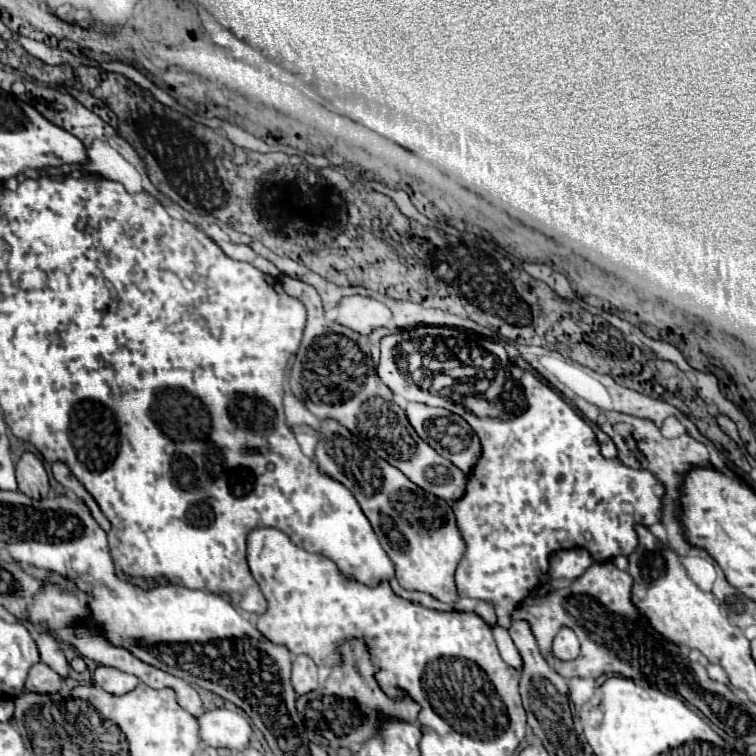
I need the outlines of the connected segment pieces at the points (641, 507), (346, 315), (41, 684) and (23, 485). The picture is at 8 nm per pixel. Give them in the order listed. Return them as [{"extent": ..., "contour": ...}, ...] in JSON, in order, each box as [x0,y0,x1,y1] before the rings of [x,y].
[{"extent":[378,326,664,629],"contour":[[[418,326],[414,330],[388,335],[382,339],[382,357],[378,365],[380,379],[392,389],[394,395],[402,395],[406,401],[420,401],[432,407],[444,407],[452,413],[464,417],[470,427],[478,433],[482,443],[482,455],[470,473],[468,487],[464,497],[460,497],[452,509],[460,535],[466,545],[466,553],[456,569],[456,589],[460,597],[472,597],[488,601],[496,609],[500,627],[508,629],[512,623],[512,613],[516,607],[530,595],[532,589],[542,585],[548,575],[548,555],[560,549],[584,547],[594,561],[610,561],[616,555],[630,555],[638,547],[636,525],[654,525],[662,519],[662,499],[664,485],[662,481],[646,469],[624,467],[618,459],[604,459],[596,433],[592,427],[556,393],[552,387],[542,383],[536,375],[526,369],[512,367],[510,387],[504,387],[504,411],[500,417],[478,417],[464,405],[456,405],[446,397],[432,395],[422,391],[408,375],[398,369],[396,347],[399,341],[421,339],[424,337],[456,338],[460,331],[444,326]]]},{"extent":[336,297,392,335],"contour":[[[344,297],[336,321],[360,335],[370,335],[376,327],[390,327],[392,311],[372,297]]]},{"extent":[26,663,64,693],"contour":[[[36,663],[28,671],[26,689],[34,693],[58,693],[64,679],[44,663]]]},{"extent":[16,453,48,499],"contour":[[[24,453],[20,457],[16,465],[16,479],[18,489],[32,499],[42,499],[42,495],[48,493],[48,475],[40,459],[32,453]]]}]

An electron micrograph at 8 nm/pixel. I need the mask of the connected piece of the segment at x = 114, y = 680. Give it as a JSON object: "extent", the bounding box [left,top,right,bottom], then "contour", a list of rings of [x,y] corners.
{"extent":[94,665,140,695],"contour":[[[104,665],[96,667],[94,679],[104,691],[108,691],[112,695],[124,695],[140,683],[140,679],[136,679],[134,675],[128,675],[128,673],[114,669],[114,667],[104,667]]]}

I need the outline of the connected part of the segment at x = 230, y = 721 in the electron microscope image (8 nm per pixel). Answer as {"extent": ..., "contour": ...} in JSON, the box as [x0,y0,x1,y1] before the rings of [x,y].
{"extent":[198,709,252,751],"contour":[[[214,709],[198,717],[200,737],[208,747],[242,751],[252,741],[252,725],[236,711]]]}

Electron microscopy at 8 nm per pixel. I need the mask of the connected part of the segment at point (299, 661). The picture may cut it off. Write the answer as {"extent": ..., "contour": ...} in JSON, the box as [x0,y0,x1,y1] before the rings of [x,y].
{"extent":[292,655,318,695],"contour":[[[298,655],[292,667],[292,685],[298,695],[304,695],[318,687],[318,667],[308,655]]]}

